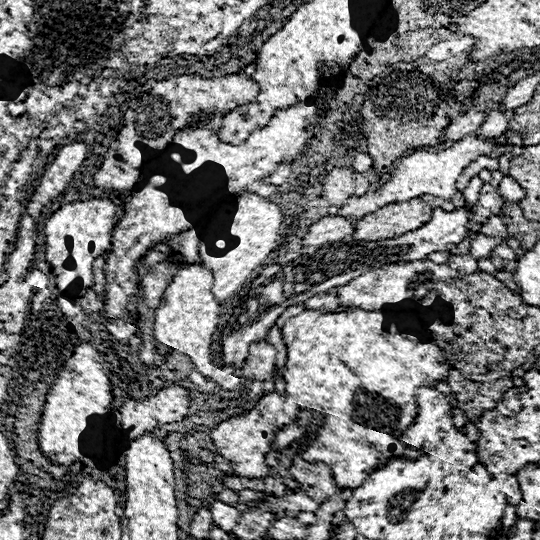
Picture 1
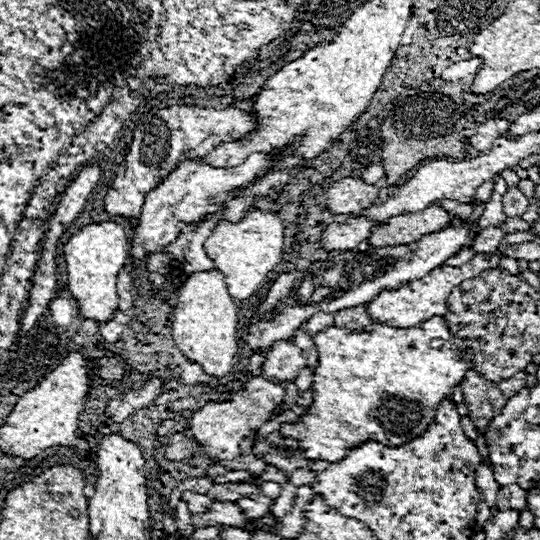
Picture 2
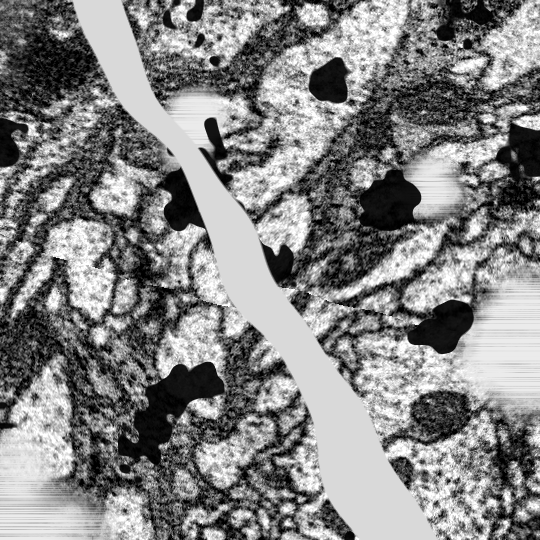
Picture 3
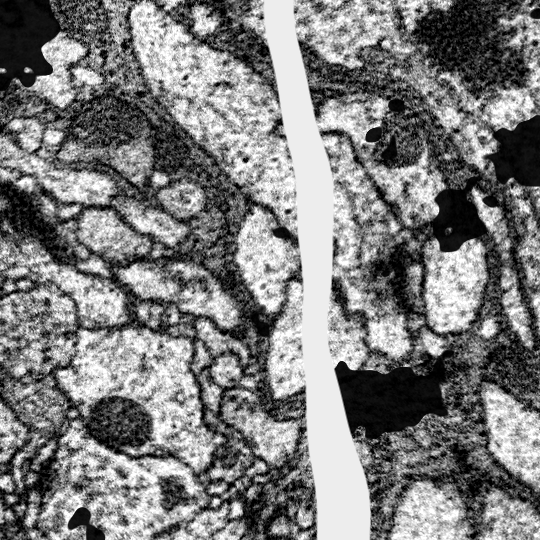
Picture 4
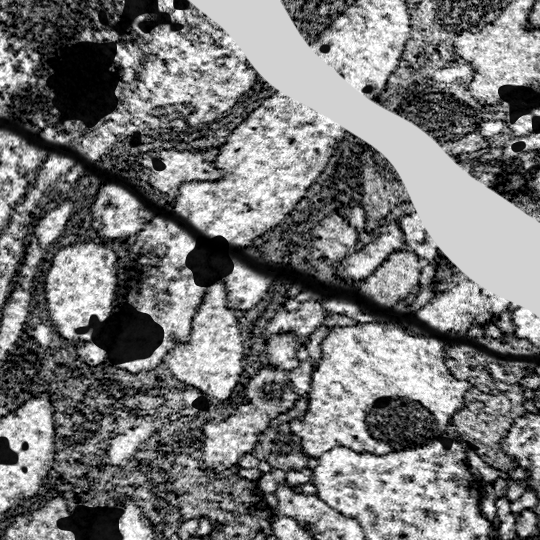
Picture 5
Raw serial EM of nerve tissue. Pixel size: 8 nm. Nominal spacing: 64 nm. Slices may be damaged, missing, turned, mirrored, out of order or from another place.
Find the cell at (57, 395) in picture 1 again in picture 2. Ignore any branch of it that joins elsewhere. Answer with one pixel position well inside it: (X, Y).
(46, 418)

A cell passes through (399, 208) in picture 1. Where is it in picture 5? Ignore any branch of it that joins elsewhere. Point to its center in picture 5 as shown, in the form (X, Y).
(399, 275)

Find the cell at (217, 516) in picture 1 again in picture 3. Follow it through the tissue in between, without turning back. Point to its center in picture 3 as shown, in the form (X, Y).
(214, 534)

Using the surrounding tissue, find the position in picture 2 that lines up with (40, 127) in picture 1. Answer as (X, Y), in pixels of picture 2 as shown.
(66, 142)

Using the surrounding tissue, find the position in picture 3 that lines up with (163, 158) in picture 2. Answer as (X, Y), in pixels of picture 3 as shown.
(159, 151)

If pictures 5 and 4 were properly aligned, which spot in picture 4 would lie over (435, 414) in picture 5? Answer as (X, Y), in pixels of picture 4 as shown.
(83, 408)

